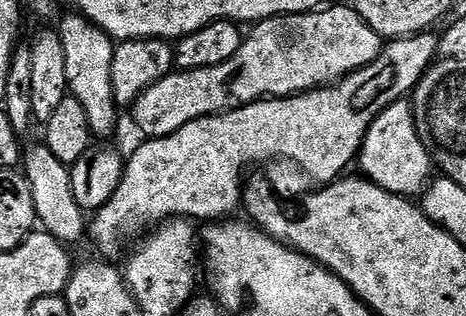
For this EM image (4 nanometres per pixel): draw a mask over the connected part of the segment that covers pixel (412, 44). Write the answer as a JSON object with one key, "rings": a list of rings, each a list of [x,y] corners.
{"rings":[[[426,32],[417,34],[414,38],[394,38],[386,41],[381,47],[379,56],[375,56],[375,60],[371,60],[371,64],[367,64],[363,68],[359,68],[355,72],[351,72],[347,77],[341,78],[334,82],[332,86],[321,86],[317,90],[304,90],[302,94],[293,94],[290,98],[262,98],[260,102],[248,102],[245,106],[240,106],[234,110],[226,110],[224,114],[208,114],[199,120],[191,120],[191,124],[183,124],[183,128],[179,128],[175,132],[171,132],[171,136],[163,136],[162,138],[145,138],[142,146],[125,158],[125,171],[123,172],[123,180],[119,180],[119,188],[115,188],[115,196],[111,196],[111,200],[107,200],[105,206],[100,206],[92,215],[91,221],[87,226],[87,234],[93,242],[101,250],[117,250],[121,246],[121,242],[127,238],[133,238],[140,230],[148,231],[150,228],[156,227],[158,224],[166,220],[196,220],[201,224],[209,224],[214,220],[225,220],[228,214],[233,214],[239,210],[241,206],[241,191],[243,189],[243,179],[246,177],[247,171],[256,162],[273,162],[267,169],[267,177],[273,184],[276,193],[285,196],[304,196],[320,187],[328,186],[331,182],[336,182],[338,178],[346,173],[345,170],[349,165],[354,165],[355,159],[358,157],[361,149],[361,141],[365,139],[365,133],[371,128],[371,124],[376,120],[391,104],[402,101],[406,96],[412,95],[413,90],[419,84],[419,80],[425,75],[426,70],[433,65],[439,54],[439,38],[436,33]]]}

